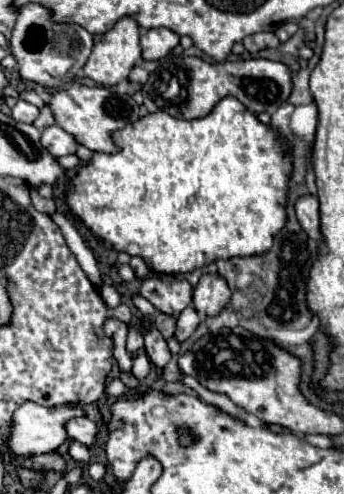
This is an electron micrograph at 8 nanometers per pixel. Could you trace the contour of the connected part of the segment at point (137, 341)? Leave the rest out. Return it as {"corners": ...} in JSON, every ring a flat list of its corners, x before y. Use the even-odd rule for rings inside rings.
{"corners":[[130,327,130,331,128,331,128,351,134,353,134,351,140,351,142,347,144,347,142,331,136,329,136,327]]}

